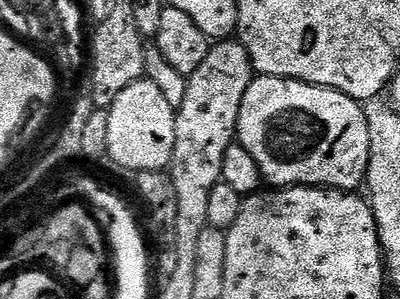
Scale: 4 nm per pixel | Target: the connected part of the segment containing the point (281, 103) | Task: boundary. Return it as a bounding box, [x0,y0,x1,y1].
[236,75,370,192]

